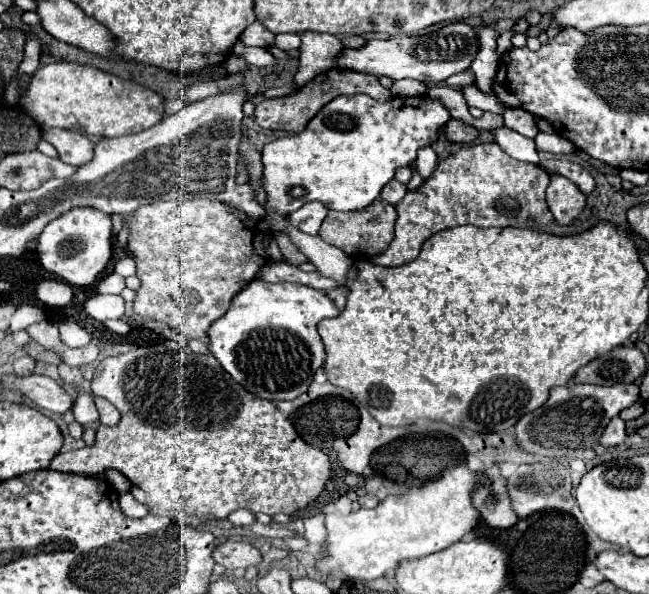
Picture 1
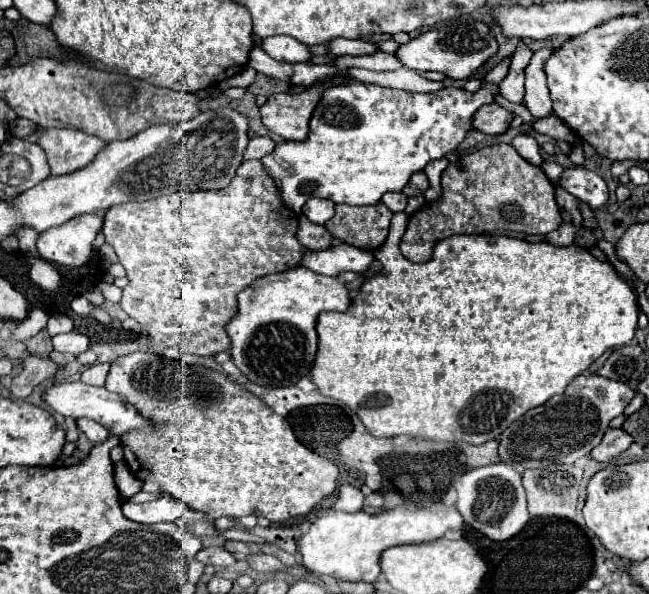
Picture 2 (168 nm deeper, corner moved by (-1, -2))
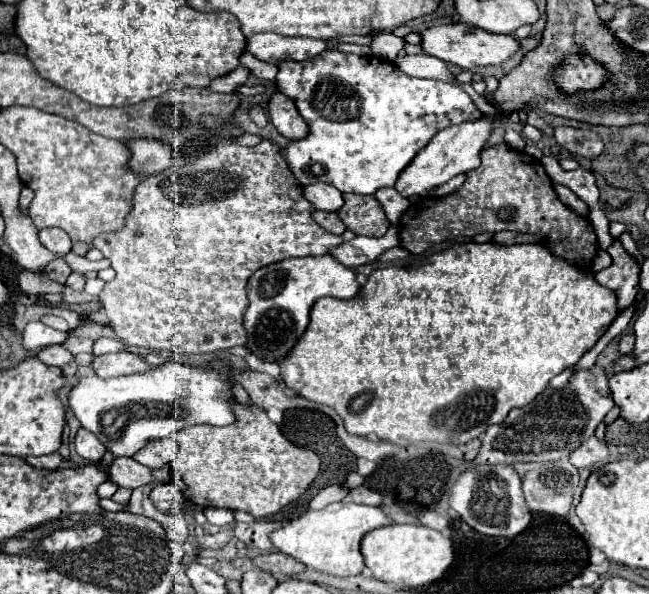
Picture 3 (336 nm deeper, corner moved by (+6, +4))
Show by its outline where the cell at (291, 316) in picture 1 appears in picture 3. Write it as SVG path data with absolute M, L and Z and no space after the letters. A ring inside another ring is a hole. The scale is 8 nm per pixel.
M328 255L294 257L258 269L246 283L250 303L244 313L244 329L248 335L244 347L262 361L280 363L282 359L286 359L286 355L290 355L298 339L304 335L308 327L308 313L316 299L350 299L358 293L358 287L360 285L354 279L354 271L342 267L336 259L330 259Z

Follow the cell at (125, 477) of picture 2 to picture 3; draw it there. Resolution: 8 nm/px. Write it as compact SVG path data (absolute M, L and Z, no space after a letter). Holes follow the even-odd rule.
M116 457L110 465L110 479L118 485L118 487L142 487L146 483L152 481L170 481L172 479L172 471L170 465L164 465L164 469L160 471L150 471L148 467L140 465L138 461L130 459L130 457Z

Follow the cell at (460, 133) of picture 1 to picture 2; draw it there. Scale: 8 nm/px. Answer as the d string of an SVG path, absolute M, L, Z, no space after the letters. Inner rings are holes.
M499 103L483 105L473 119L473 127L485 135L499 135L509 129L509 123L513 121L515 113L501 107Z

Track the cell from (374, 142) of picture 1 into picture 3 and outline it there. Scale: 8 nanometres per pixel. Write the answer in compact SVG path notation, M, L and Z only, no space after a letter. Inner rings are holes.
M326 49L320 55L306 61L282 61L278 63L276 87L280 93L292 97L296 107L306 119L308 137L290 141L282 149L282 157L288 161L294 179L304 187L312 183L334 185L342 193L374 195L382 187L394 187L400 171L414 159L414 155L428 145L428 141L440 131L456 123L480 119L480 109L470 95L454 83L436 79L408 77L398 65L388 61L366 61L358 55ZM314 165L320 165L320 173L314 173Z

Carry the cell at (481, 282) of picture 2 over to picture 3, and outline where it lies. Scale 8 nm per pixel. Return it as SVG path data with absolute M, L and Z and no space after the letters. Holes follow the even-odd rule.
M464 241L448 247L446 251L434 253L422 261L404 267L384 267L372 271L368 281L360 287L358 295L342 301L334 297L322 297L314 303L310 311L310 325L294 347L294 353L288 355L282 363L282 379L294 389L298 395L324 403L344 419L344 425L354 435L370 435L376 433L382 441L390 441L396 445L410 445L420 441L440 441L440 443L468 443L486 431L492 423L502 423L510 409L528 405L534 397L538 397L550 383L552 377L562 373L566 367L572 367L580 361L580 357L590 351L598 339L606 333L606 329L618 317L618 299L614 291L596 283L594 271L580 269L570 265L566 259L554 255L546 245L496 245Z

